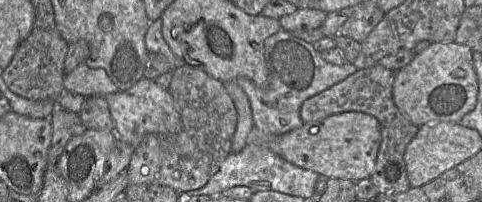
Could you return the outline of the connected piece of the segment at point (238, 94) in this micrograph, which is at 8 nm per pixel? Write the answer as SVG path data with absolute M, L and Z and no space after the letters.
M236 81L223 82L237 112L237 127L231 144L231 152L238 153L246 145L246 138L252 130L253 117L248 96Z

